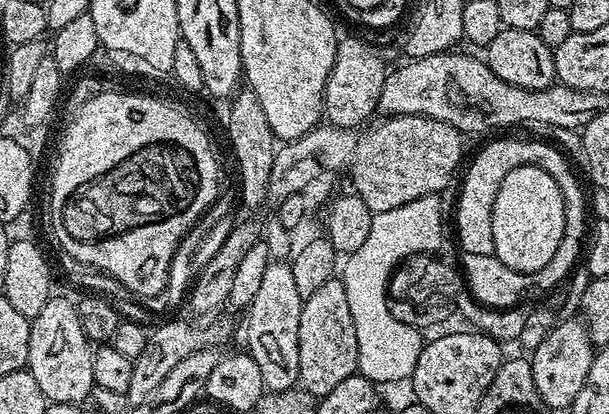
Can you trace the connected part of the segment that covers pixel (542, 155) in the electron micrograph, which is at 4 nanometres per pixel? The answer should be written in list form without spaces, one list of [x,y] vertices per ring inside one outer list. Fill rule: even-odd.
[[[492,140],[472,161],[463,169],[464,181],[460,184],[458,195],[464,200],[476,200],[476,196],[492,196],[492,192],[498,194],[498,186],[502,186],[502,178],[510,174],[519,164],[539,164],[546,174],[558,182],[558,190],[562,190],[564,199],[564,213],[566,222],[564,223],[564,233],[560,245],[564,247],[564,252],[560,252],[560,276],[567,281],[572,276],[572,267],[576,264],[576,259],[581,259],[582,245],[586,240],[586,225],[588,220],[588,204],[584,201],[584,188],[580,185],[580,180],[576,177],[574,169],[568,165],[568,160],[552,144],[543,144],[540,140]]]

